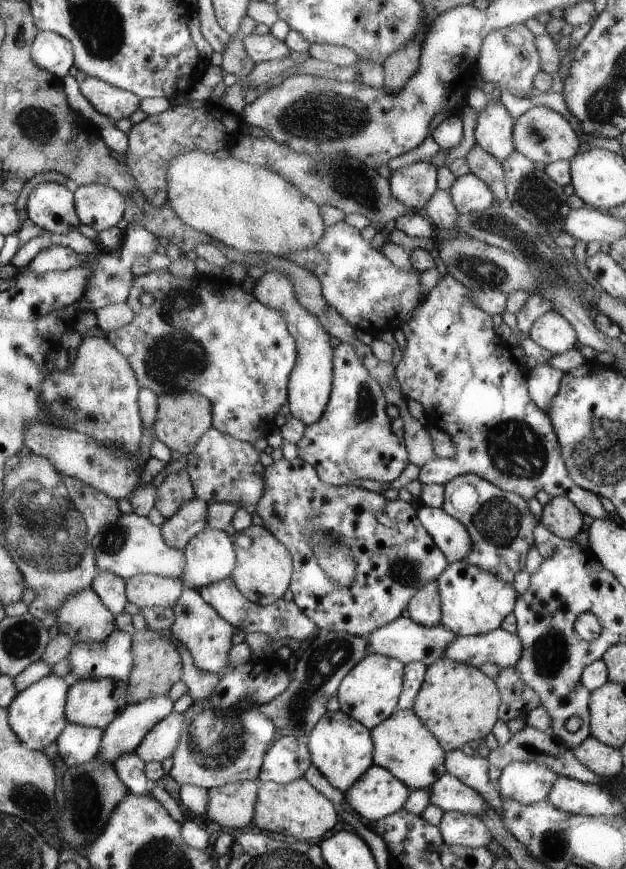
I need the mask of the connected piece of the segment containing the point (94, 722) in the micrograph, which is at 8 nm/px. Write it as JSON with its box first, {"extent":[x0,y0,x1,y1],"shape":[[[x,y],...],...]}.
{"extent":[66,677,130,729],"shape":[[[104,677],[78,679],[67,692],[66,715],[70,723],[105,729],[130,704],[127,681]]]}

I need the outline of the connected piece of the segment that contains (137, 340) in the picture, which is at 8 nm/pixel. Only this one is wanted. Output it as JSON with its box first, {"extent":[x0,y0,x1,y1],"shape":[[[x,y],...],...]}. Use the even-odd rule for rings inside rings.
{"extent":[106,269,297,443],"shape":[[[168,269],[144,273],[134,278],[127,303],[135,314],[133,319],[117,331],[110,331],[106,338],[127,357],[138,376],[141,390],[146,387],[157,395],[177,389],[199,392],[212,404],[211,426],[242,442],[253,443],[274,430],[276,414],[288,398],[289,376],[297,357],[296,343],[288,332],[284,315],[265,307],[252,293],[245,292],[241,285],[208,278],[200,273],[192,278],[179,277]],[[143,293],[153,296],[151,305],[143,305]],[[172,294],[186,294],[192,296],[192,300],[202,302],[206,308],[206,318],[188,332],[176,330],[168,322]]]}

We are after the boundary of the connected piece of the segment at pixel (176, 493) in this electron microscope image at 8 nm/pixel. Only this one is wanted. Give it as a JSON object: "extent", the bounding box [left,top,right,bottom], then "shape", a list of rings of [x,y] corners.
{"extent":[155,469,195,518],"shape":[[[186,469],[172,472],[159,485],[155,507],[164,518],[170,518],[184,501],[195,496],[192,481]]]}

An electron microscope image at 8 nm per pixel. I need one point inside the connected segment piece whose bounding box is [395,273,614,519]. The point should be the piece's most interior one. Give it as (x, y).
(470, 385)

